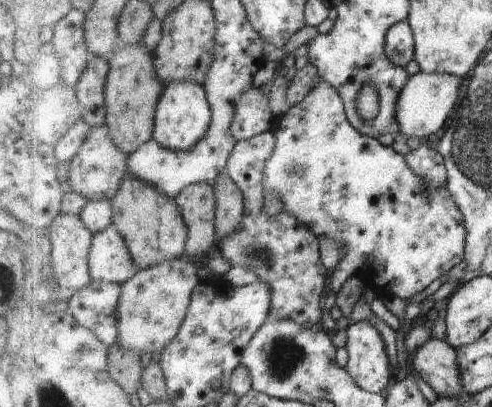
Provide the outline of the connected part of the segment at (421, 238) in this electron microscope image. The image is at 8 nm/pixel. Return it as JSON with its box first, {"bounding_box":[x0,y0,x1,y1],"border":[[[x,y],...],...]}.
{"bounding_box":[265,80,468,300],"border":[[[321,80],[315,90],[306,96],[306,99],[301,104],[290,108],[285,116],[278,121],[279,130],[277,130],[277,145],[276,154],[270,161],[267,162],[267,172],[265,177],[266,191],[279,196],[284,203],[284,209],[289,214],[295,214],[298,218],[298,222],[303,222],[305,226],[309,226],[311,230],[315,232],[320,238],[323,236],[329,236],[337,242],[343,242],[345,246],[345,258],[341,260],[341,264],[335,266],[332,279],[329,281],[329,292],[333,296],[329,298],[335,298],[338,300],[338,294],[343,290],[343,286],[347,284],[347,280],[351,276],[365,275],[378,284],[385,285],[385,292],[398,296],[405,300],[413,300],[419,292],[427,290],[437,278],[442,278],[444,275],[453,270],[455,266],[459,266],[461,262],[465,261],[465,250],[467,246],[468,230],[464,212],[461,210],[457,200],[453,198],[451,190],[448,186],[441,188],[439,192],[431,194],[427,182],[421,178],[421,174],[417,174],[415,170],[409,166],[407,162],[407,156],[400,154],[391,146],[385,146],[381,140],[373,138],[373,136],[367,136],[361,134],[353,124],[351,124],[349,116],[347,116],[346,102],[343,100],[342,94],[334,87],[331,86],[327,80]]]}

